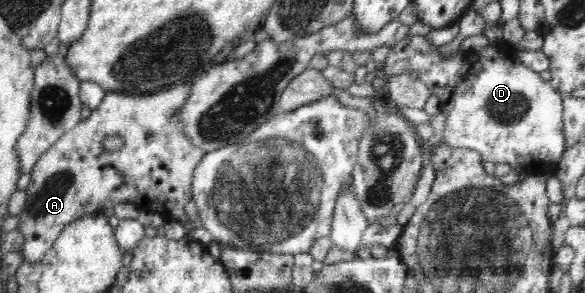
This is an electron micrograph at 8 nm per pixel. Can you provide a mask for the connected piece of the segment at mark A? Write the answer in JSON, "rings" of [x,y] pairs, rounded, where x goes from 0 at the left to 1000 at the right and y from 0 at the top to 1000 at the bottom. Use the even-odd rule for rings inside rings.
{"rings":[[[313,283],[313,290],[303,290],[296,304],[277,307],[262,321],[246,324],[210,324],[197,314],[183,314],[176,348],[169,355],[162,372],[156,375],[156,396],[149,399],[144,413],[138,413],[133,427],[128,427],[126,440],[115,447],[104,471],[101,471],[63,549],[56,567],[53,611],[50,635],[41,648],[46,655],[46,686],[38,724],[31,734],[34,765],[31,768],[36,802],[43,809],[39,840],[34,843],[34,863],[41,877],[43,894],[60,898],[65,894],[82,850],[94,829],[97,805],[108,788],[108,778],[125,754],[133,751],[140,737],[162,730],[173,724],[174,713],[185,706],[197,706],[210,693],[224,693],[239,724],[265,724],[279,737],[282,754],[299,751],[318,778],[323,737],[316,727],[316,700],[328,686],[330,666],[330,594],[337,560],[344,549],[344,539],[352,526],[340,509],[335,495],[326,488],[326,478],[316,464],[316,430],[309,423],[309,410],[303,403],[303,375],[313,365],[315,352],[328,324],[328,311],[323,311],[323,283]],[[190,461],[207,464],[210,471],[210,502],[200,509],[200,515],[179,515],[174,481]]]}

